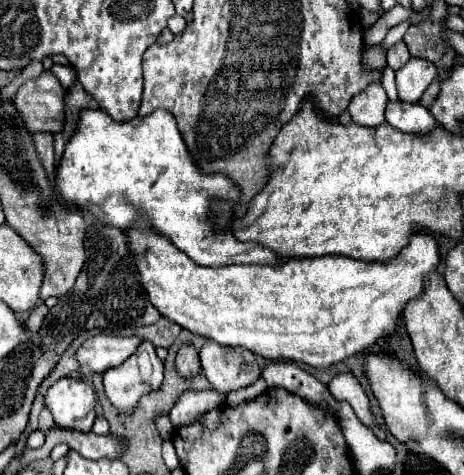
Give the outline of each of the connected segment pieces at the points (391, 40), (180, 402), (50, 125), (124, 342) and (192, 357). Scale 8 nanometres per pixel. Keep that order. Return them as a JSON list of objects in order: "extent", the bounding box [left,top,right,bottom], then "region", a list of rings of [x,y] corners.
[{"extent":[384,20,412,48],"region":[[[404,20],[404,22],[400,22],[398,26],[394,26],[390,32],[388,32],[388,36],[386,36],[386,40],[384,40],[384,46],[388,48],[388,46],[392,46],[392,44],[396,44],[396,42],[400,42],[402,40],[402,36],[404,36],[404,32],[408,30],[408,26],[412,24],[412,20]]]},{"extent":[169,390,226,428],"region":[[[210,390],[210,392],[184,392],[176,398],[174,408],[170,410],[169,418],[172,418],[174,428],[178,426],[186,426],[192,424],[194,420],[198,420],[204,412],[220,408],[224,404],[226,396]]]},{"extent":[12,70,66,134],"region":[[[46,70],[42,76],[26,80],[18,88],[12,102],[30,132],[58,134],[62,132],[62,122],[66,120],[64,98],[66,88],[50,70]]]},{"extent":[78,334,140,372],"region":[[[98,334],[82,344],[82,348],[78,350],[78,362],[86,362],[92,368],[92,372],[106,372],[106,368],[114,368],[128,360],[140,344],[140,336]]]},{"extent":[176,344,200,376],"region":[[[184,344],[176,354],[176,368],[182,376],[196,376],[200,372],[200,358],[192,344]]]}]

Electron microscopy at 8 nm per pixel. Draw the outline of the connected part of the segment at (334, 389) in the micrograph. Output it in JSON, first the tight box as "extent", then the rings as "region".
{"extent":[328,374,384,440],"region":[[[340,374],[340,376],[336,376],[336,378],[330,382],[328,390],[332,392],[332,396],[334,396],[336,400],[346,400],[346,402],[350,402],[350,406],[354,408],[354,412],[358,414],[358,418],[360,418],[370,430],[374,430],[374,434],[376,434],[378,438],[384,440],[382,428],[378,428],[378,426],[374,424],[374,416],[372,416],[372,412],[370,412],[368,396],[366,396],[364,388],[360,386],[360,382],[358,382],[352,374]]]}

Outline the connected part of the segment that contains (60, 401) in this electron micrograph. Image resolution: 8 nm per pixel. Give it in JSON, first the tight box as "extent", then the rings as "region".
{"extent":[46,376,96,432],"region":[[[66,376],[50,386],[46,406],[52,410],[54,422],[64,428],[78,428],[90,432],[96,420],[96,392],[94,386],[78,378]]]}

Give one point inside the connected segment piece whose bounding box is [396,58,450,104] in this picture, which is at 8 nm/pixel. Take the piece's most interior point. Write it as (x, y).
(412, 79)

